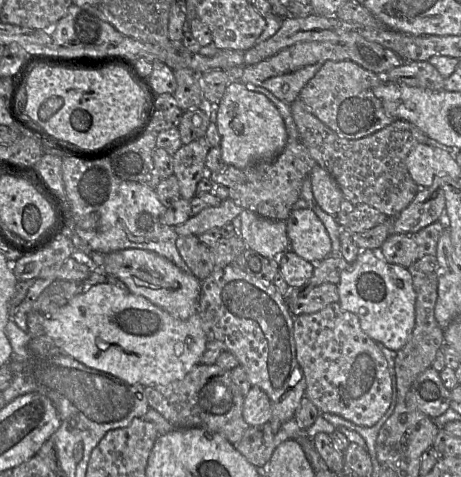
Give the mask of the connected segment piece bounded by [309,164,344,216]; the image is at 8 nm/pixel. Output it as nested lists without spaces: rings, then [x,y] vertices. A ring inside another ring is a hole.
[[[318,164],[311,170],[309,177],[313,195],[319,206],[328,214],[336,216],[344,199],[336,180]]]

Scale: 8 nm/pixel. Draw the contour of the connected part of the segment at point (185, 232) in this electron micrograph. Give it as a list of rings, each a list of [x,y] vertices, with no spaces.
[[[231,199],[222,200],[218,206],[203,209],[191,216],[185,223],[175,226],[174,230],[179,236],[199,236],[212,228],[221,228],[231,223],[242,210],[243,208]]]

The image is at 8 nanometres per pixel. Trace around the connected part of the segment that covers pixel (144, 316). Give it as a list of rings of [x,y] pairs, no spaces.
[[[104,283],[97,284],[73,297],[56,312],[46,316],[43,333],[65,354],[91,369],[110,373],[130,385],[156,387],[182,380],[201,364],[208,336],[198,312],[181,320],[146,298]]]

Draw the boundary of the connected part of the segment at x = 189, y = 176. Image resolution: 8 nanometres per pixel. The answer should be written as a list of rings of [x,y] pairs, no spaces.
[[[205,137],[192,141],[172,155],[174,176],[178,179],[182,199],[191,200],[195,196],[198,182],[207,175],[205,165],[210,149]]]

